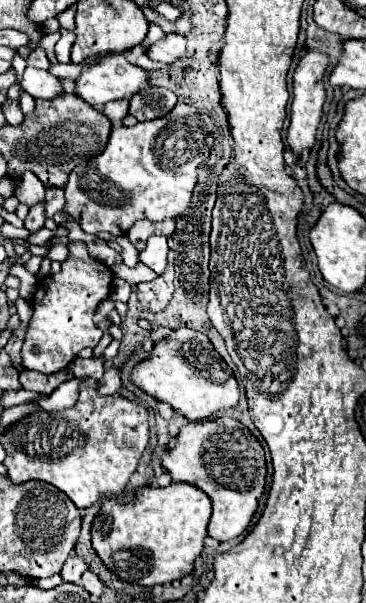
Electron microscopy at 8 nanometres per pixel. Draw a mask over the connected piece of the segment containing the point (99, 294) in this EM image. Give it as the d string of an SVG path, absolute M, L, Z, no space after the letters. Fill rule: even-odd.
M69 243L69 257L57 275L41 279L33 295L33 319L23 343L23 367L51 375L63 371L83 347L95 347L103 331L95 327L93 313L97 305L111 293L111 271L101 261L89 257L85 243ZM37 347L37 353L35 353Z

